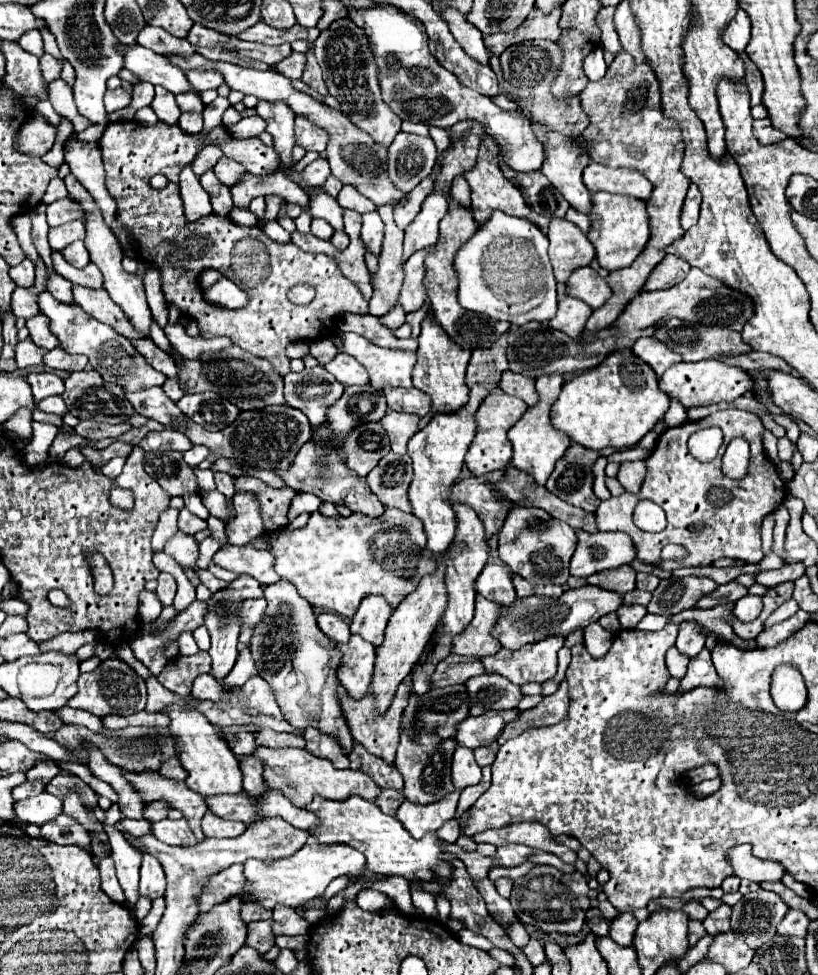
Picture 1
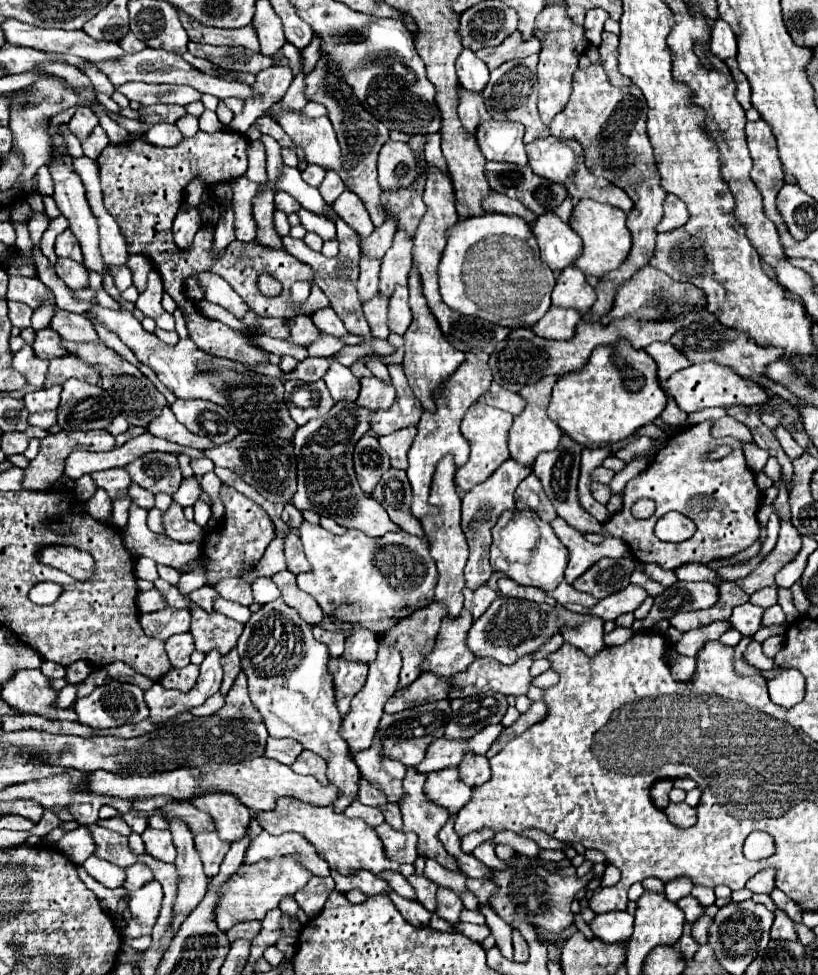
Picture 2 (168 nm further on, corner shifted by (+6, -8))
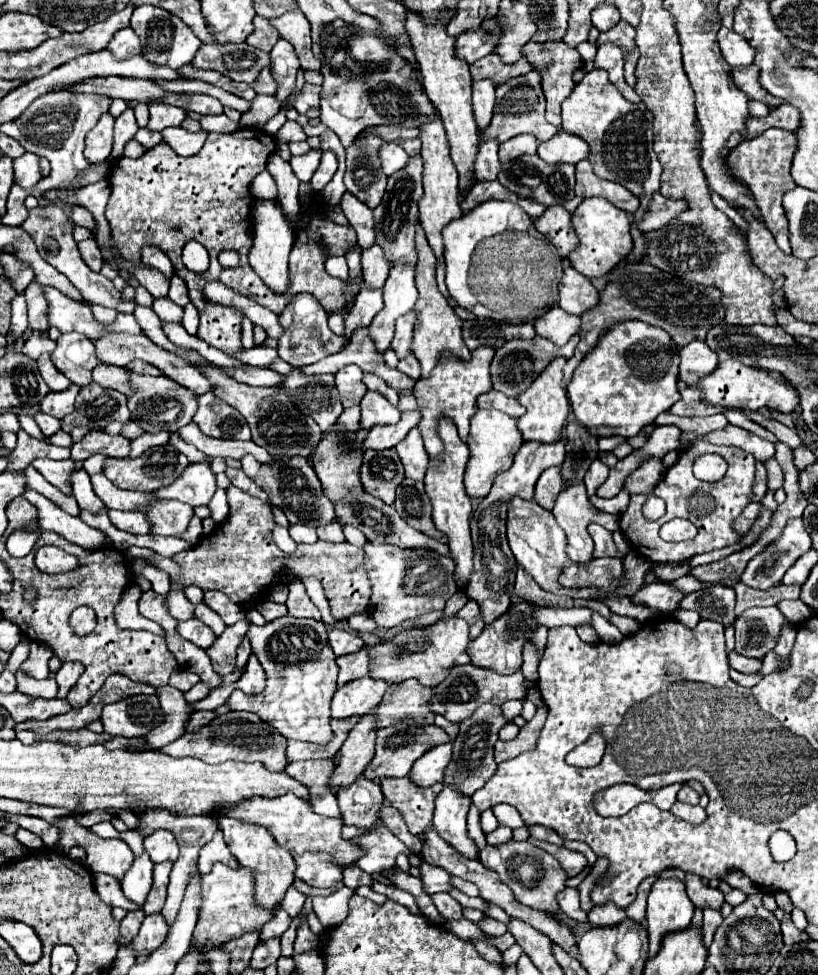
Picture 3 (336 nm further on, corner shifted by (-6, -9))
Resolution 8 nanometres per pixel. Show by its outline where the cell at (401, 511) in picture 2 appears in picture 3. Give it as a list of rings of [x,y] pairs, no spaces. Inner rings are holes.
[[[404,479],[400,483],[400,487],[396,489],[396,501],[394,501],[396,511],[402,515],[402,519],[422,531],[424,535],[438,539],[440,543],[446,543],[446,535],[436,531],[434,523],[432,523],[432,509],[430,509],[430,501],[424,493],[424,483],[422,481],[412,481],[412,479]]]

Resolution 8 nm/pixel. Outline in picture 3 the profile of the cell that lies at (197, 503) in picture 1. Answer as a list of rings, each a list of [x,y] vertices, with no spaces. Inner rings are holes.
[[[204,461],[204,463],[192,463],[188,471],[184,471],[184,475],[176,479],[176,483],[164,487],[158,493],[154,491],[154,495],[158,499],[178,499],[192,507],[200,507],[208,505],[214,491],[216,491],[216,477],[210,471],[208,461]]]

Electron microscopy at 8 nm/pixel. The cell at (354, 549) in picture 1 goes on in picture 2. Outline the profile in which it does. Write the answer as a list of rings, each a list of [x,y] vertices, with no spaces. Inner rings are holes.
[[[302,522],[298,530],[308,562],[312,564],[312,572],[298,574],[298,586],[320,604],[326,616],[340,618],[344,622],[362,624],[364,628],[382,634],[402,618],[428,606],[434,600],[432,594],[434,594],[438,572],[436,572],[436,562],[430,556],[426,538],[412,536],[404,530],[388,532],[380,538],[370,538],[360,530],[348,530],[344,536],[336,536],[324,530],[322,526],[314,526],[310,522]]]

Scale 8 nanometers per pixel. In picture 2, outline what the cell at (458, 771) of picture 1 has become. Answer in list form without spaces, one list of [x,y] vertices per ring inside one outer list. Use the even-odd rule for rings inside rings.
[[[444,768],[428,774],[424,792],[428,794],[428,798],[432,798],[432,802],[436,802],[436,806],[446,808],[452,816],[470,800],[472,788],[458,778],[456,768]]]

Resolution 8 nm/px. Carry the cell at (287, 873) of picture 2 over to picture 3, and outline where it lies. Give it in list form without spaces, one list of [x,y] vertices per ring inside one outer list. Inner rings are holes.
[[[216,863],[212,867],[212,873],[202,875],[202,911],[200,919],[194,931],[192,947],[212,947],[228,943],[230,939],[236,939],[244,935],[246,931],[262,929],[272,917],[272,909],[264,909],[256,897],[254,897],[254,871],[248,867],[230,869],[224,863]]]

